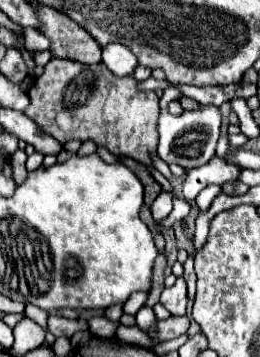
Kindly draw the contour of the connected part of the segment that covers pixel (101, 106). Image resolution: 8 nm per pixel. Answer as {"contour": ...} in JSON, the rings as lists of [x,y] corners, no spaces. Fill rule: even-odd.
{"contour":[[[52,57],[42,77],[34,79],[28,95],[32,103],[24,113],[58,143],[92,139],[96,145],[108,147],[114,155],[126,155],[150,165],[150,153],[156,153],[158,145],[156,123],[160,99],[154,91],[140,91],[134,77],[112,75],[104,63],[84,65]]]}

